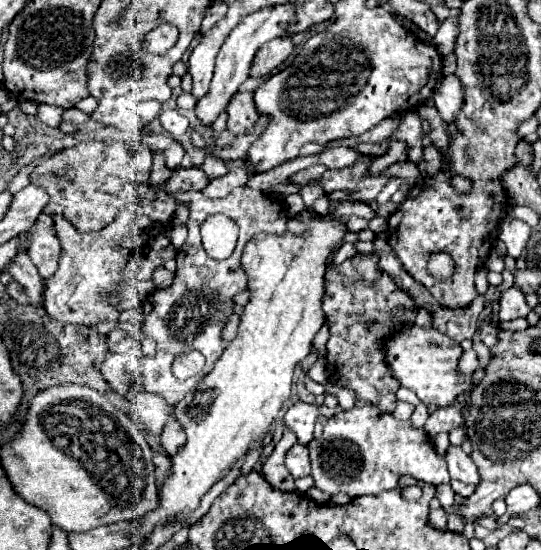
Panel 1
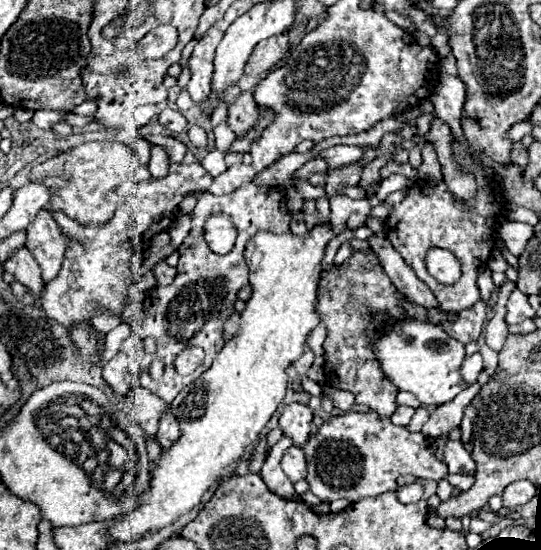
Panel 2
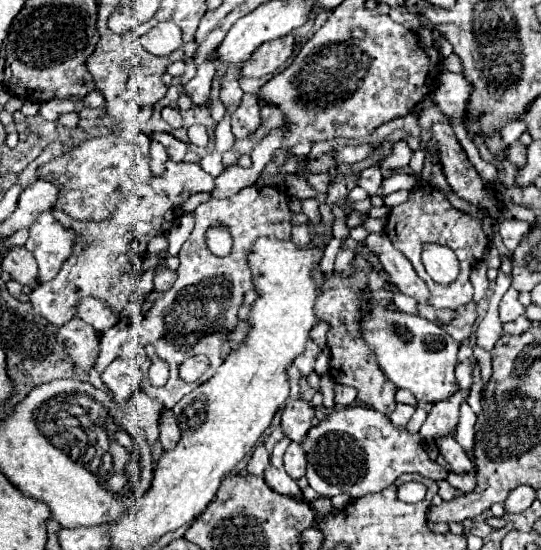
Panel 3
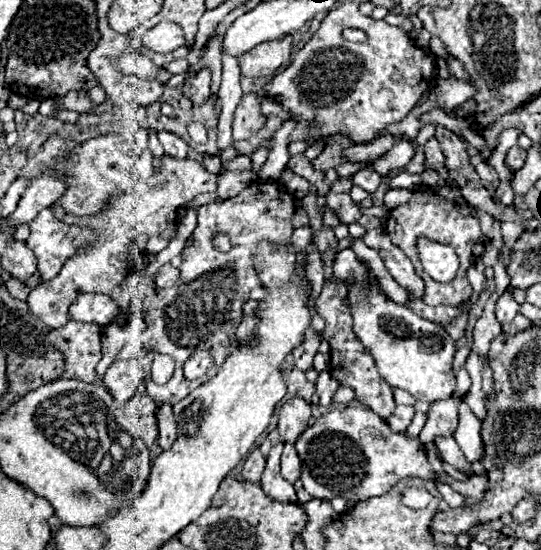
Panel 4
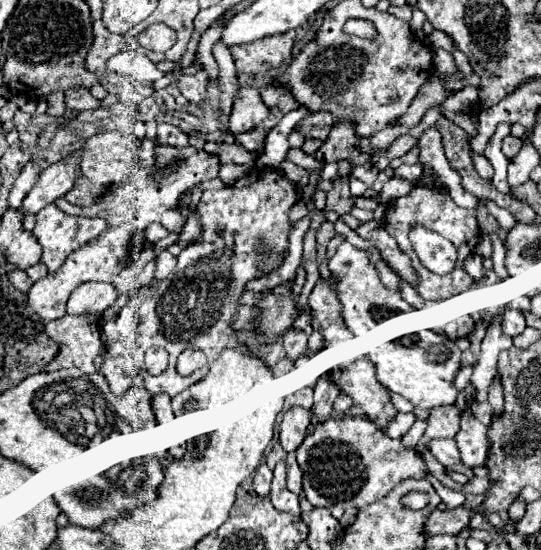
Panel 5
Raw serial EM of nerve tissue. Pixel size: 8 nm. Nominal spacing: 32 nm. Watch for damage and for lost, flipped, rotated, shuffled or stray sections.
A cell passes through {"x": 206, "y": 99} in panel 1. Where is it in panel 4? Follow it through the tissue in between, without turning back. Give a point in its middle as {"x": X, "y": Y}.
{"x": 274, "y": 20}

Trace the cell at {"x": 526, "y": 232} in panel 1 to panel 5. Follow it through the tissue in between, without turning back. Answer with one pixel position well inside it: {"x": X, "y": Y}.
{"x": 507, "y": 220}

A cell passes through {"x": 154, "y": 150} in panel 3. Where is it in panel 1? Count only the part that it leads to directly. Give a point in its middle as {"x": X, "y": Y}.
{"x": 160, "y": 176}

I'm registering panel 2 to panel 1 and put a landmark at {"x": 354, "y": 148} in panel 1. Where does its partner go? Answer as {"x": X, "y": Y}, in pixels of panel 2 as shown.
{"x": 352, "y": 146}

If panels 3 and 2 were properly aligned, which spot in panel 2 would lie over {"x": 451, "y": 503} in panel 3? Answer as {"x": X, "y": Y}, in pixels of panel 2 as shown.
{"x": 449, "y": 500}

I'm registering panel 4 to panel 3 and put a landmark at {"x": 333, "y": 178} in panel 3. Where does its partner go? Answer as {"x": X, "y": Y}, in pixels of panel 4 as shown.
{"x": 332, "y": 177}

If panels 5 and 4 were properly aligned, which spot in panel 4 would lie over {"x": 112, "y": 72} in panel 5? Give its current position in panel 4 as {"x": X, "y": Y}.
{"x": 116, "y": 72}

